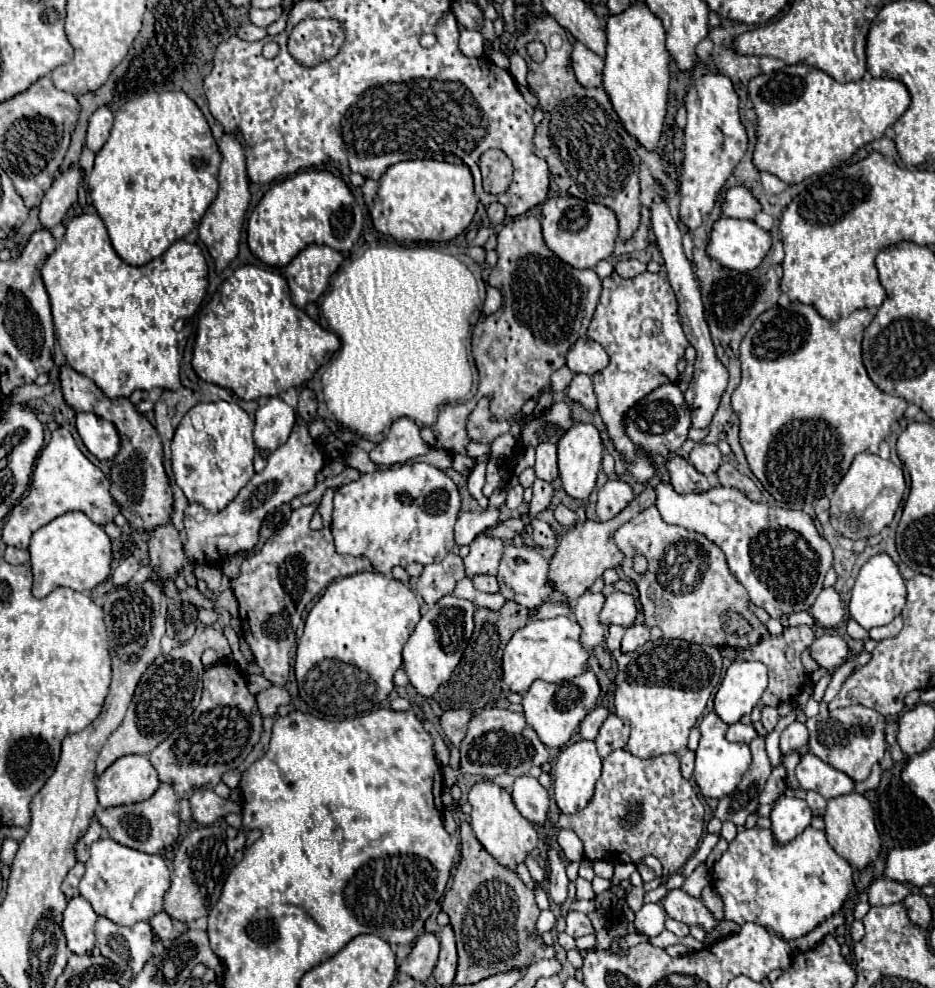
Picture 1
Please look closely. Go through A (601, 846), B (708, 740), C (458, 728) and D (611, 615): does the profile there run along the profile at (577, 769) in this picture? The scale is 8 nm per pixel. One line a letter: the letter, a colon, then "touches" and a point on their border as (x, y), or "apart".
A: touches (593, 793)
B: apart
C: apart
D: apart

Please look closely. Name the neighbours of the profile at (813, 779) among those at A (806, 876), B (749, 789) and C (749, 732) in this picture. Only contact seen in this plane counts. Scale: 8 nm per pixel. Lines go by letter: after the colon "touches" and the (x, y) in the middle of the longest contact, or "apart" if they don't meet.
A: apart
B: apart
C: apart

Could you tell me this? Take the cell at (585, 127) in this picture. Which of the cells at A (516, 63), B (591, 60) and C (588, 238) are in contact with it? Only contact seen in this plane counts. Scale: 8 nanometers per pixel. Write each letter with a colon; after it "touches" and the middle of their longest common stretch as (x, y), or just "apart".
A: touches (525, 62)
B: touches (575, 75)
C: touches (599, 204)

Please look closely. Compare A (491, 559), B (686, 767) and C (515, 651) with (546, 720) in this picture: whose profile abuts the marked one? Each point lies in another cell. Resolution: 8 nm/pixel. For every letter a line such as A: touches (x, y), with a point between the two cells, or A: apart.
A: apart
B: apart
C: touches (555, 682)

